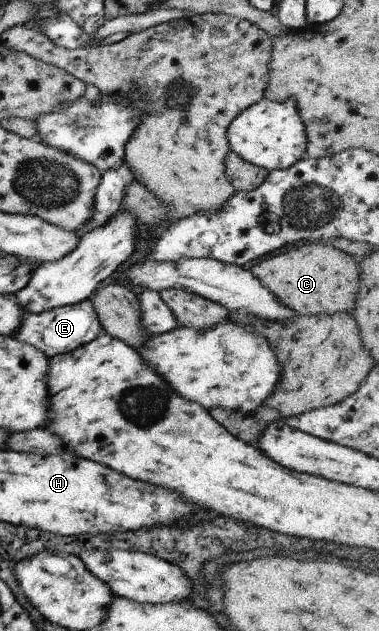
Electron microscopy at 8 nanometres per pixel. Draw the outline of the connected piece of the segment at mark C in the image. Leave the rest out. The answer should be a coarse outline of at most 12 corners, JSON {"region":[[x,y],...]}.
{"region":[[318,243],[250,271],[299,315],[354,312],[360,259]]}

